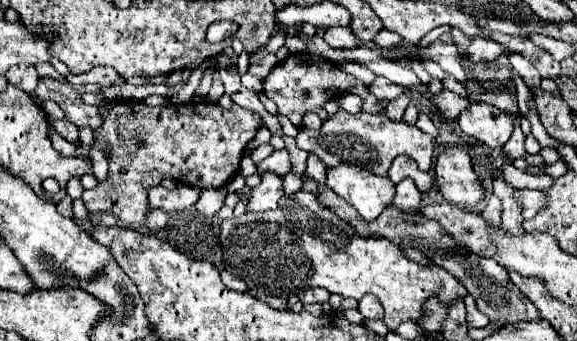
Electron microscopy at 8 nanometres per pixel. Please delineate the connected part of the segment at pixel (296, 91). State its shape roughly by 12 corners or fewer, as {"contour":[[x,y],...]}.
{"contour":[[288,55],[264,79],[264,95],[294,127],[342,93],[382,113],[362,81],[324,57]]}

